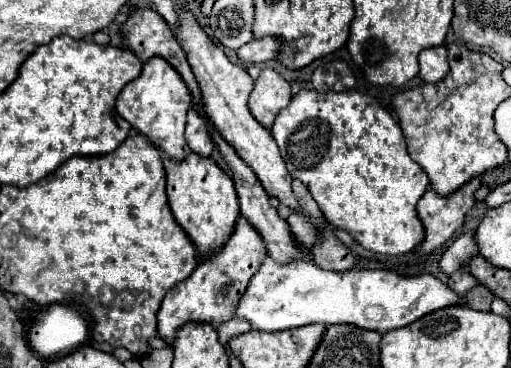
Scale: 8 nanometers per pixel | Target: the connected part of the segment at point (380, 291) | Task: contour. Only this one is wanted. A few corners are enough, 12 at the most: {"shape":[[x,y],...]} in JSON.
{"shape":[[270,254],[236,308],[252,328],[388,332],[466,304],[432,274],[324,272]]}

